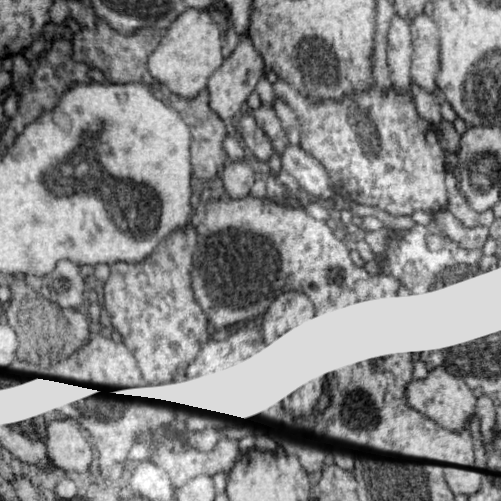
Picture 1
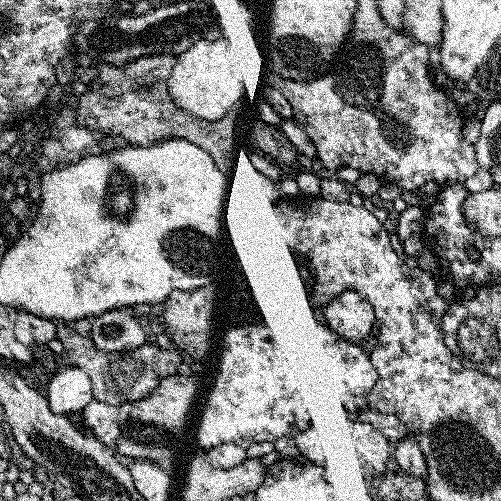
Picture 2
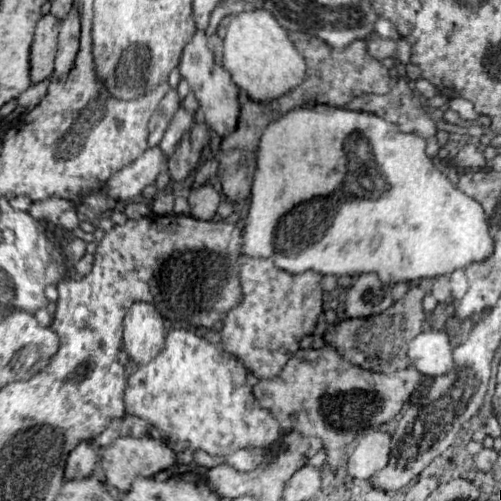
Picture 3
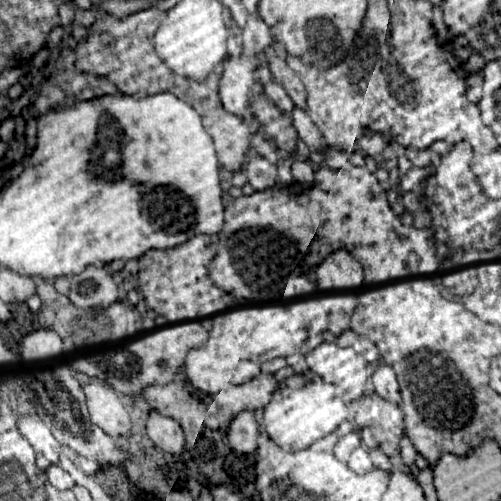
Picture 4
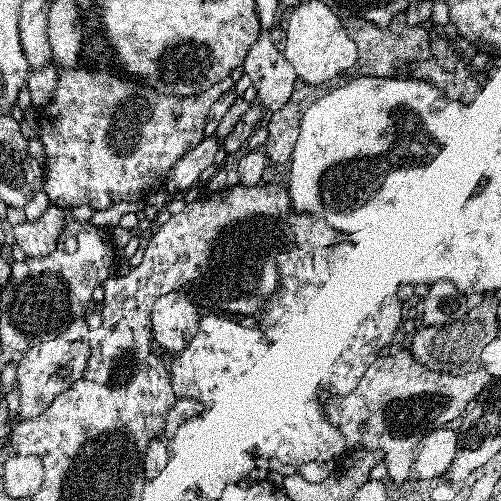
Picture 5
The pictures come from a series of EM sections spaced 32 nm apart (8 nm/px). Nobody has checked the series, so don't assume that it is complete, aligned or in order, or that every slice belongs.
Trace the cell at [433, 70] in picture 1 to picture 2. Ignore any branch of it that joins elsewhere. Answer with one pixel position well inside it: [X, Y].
[423, 19]

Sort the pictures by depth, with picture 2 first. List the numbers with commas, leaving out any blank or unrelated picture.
2, 4, 3, 5, 1

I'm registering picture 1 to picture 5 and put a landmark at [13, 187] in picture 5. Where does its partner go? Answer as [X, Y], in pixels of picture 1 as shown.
[482, 194]

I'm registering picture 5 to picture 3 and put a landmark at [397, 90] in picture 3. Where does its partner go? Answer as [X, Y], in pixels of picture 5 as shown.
[439, 55]

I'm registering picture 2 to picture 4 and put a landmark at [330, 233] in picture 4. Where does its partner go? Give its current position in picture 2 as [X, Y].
[335, 274]

